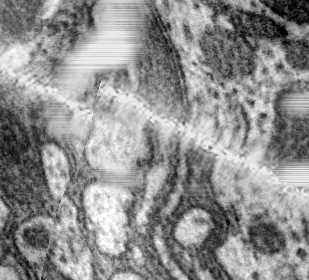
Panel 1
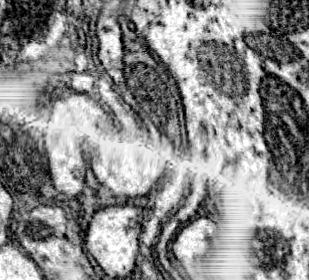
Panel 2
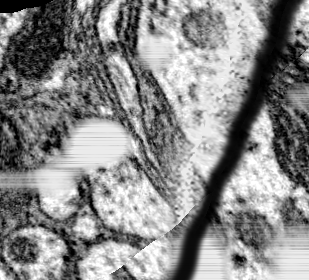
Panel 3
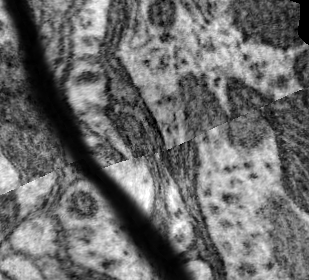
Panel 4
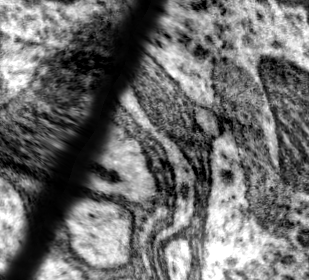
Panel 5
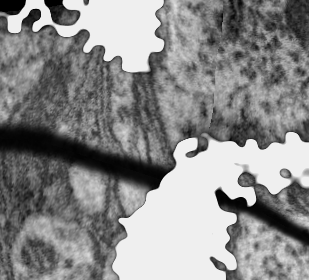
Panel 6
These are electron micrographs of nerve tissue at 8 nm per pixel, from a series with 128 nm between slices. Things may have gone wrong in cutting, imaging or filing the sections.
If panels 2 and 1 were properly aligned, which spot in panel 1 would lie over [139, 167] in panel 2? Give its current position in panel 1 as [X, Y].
[132, 163]

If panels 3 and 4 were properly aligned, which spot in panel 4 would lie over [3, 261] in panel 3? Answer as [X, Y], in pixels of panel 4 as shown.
[53, 215]

